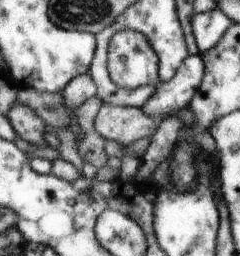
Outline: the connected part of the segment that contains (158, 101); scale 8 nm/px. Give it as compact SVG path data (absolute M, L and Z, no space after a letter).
M188 55L182 65L176 69L176 75L168 83L158 83L156 93L148 103L144 103L142 111L152 117L154 121L160 121L168 117L182 101L192 97L204 77L204 61L200 55Z

